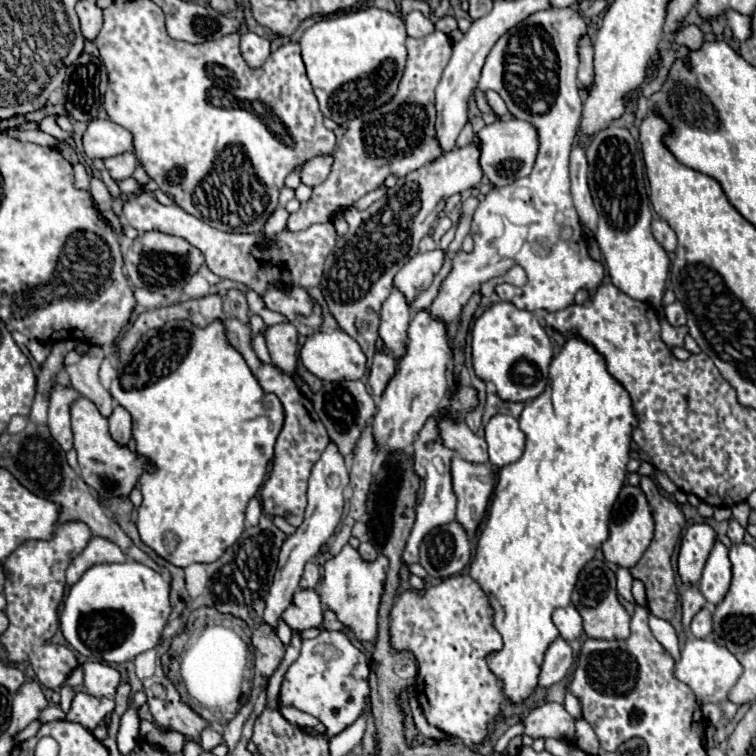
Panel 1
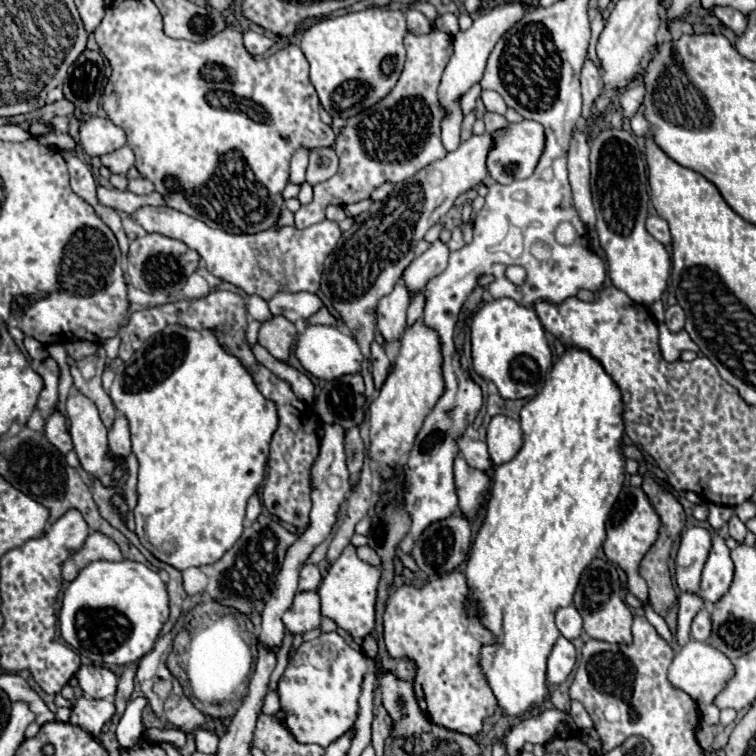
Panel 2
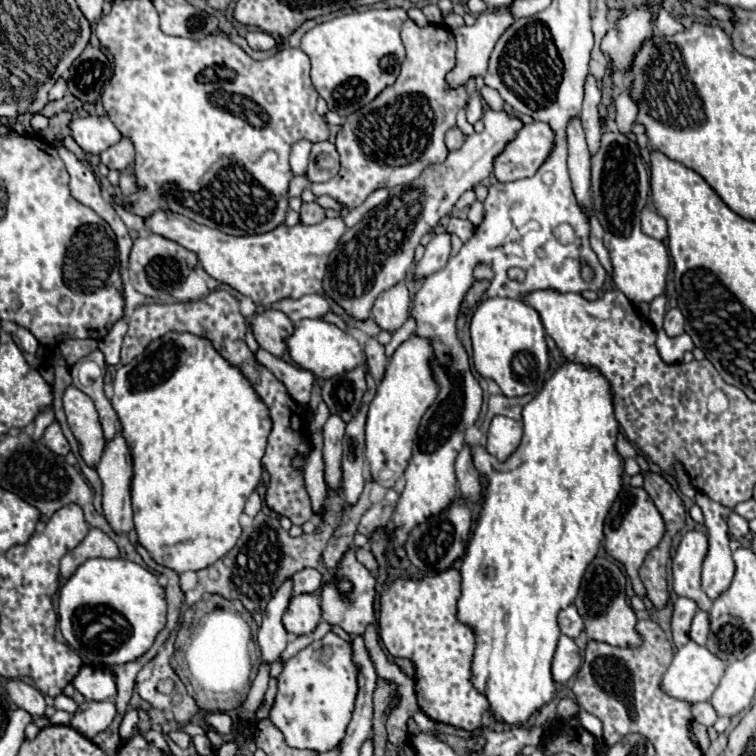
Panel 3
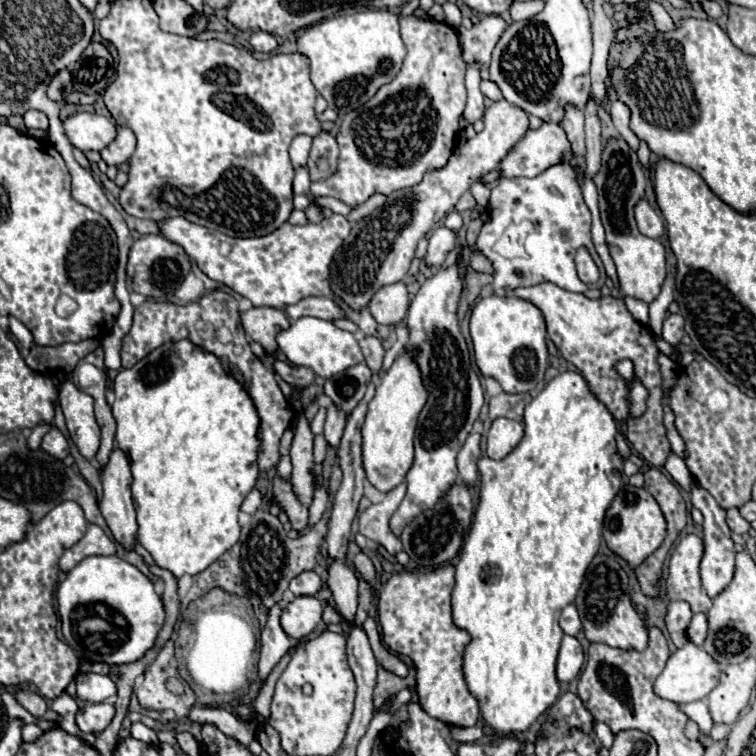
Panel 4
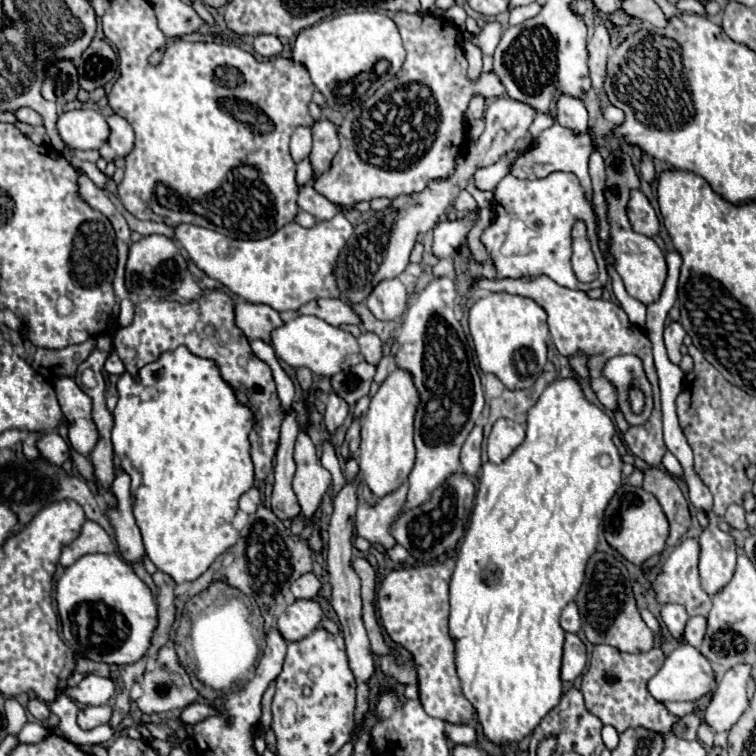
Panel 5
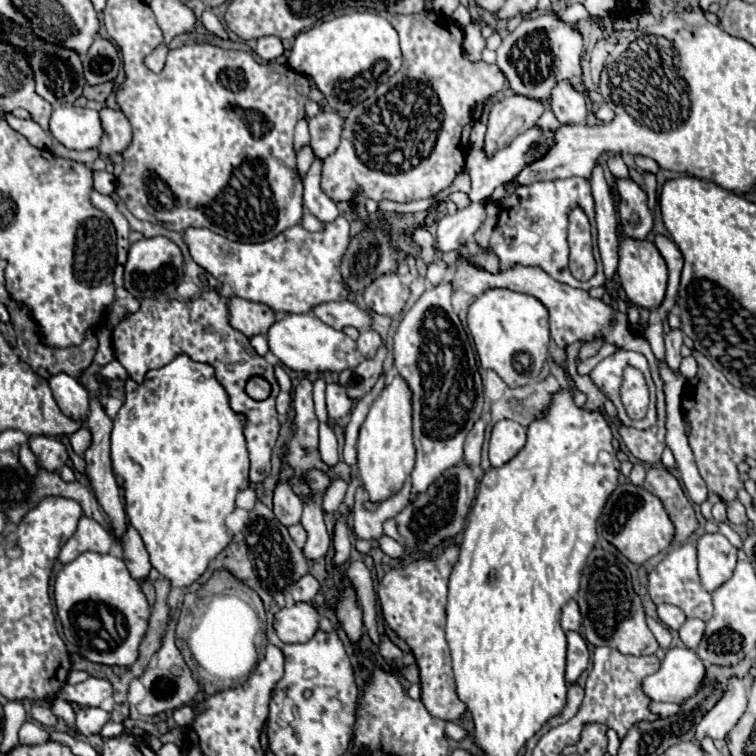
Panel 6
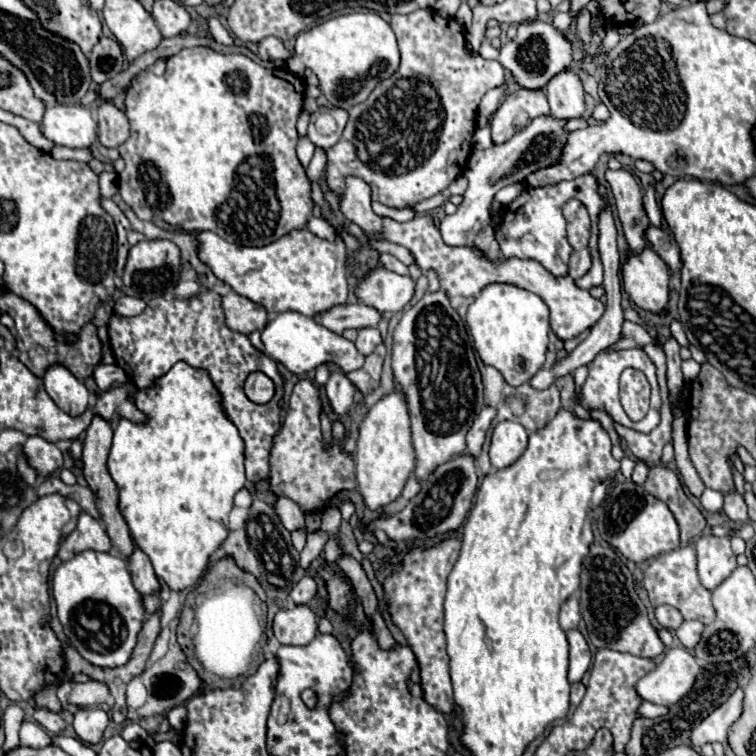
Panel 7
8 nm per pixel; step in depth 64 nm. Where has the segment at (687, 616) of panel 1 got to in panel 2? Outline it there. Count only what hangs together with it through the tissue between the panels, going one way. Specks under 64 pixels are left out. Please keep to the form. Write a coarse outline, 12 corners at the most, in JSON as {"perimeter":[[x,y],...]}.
{"perimeter":[[692,594],[678,598],[678,646],[690,640],[692,618],[704,600]]}

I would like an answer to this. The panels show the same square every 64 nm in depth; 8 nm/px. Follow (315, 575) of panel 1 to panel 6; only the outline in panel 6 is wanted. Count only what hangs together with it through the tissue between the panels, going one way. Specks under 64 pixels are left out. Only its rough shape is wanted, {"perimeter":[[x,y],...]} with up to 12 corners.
{"perimeter":[[310,574],[294,584],[292,598],[310,602],[320,584]]}

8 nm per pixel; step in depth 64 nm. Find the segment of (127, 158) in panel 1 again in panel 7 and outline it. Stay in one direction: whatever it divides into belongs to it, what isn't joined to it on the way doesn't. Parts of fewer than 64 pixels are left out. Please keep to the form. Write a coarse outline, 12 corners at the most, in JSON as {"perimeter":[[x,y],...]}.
{"perimeter":[[110,100],[98,106],[98,138],[120,146],[128,136],[128,118]]}

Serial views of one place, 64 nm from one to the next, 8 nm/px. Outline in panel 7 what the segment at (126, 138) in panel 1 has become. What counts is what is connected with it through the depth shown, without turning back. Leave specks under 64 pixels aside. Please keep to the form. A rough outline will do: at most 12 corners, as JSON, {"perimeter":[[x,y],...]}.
{"perimeter":[[86,106],[46,108],[40,130],[58,146],[90,148]]}

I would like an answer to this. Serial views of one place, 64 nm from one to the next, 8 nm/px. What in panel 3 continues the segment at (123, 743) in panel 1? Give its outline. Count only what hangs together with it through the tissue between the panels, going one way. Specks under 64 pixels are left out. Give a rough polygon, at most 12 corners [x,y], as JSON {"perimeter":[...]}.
{"perimeter":[[128,710],[122,724],[120,736],[130,740],[136,734],[138,712]]}

